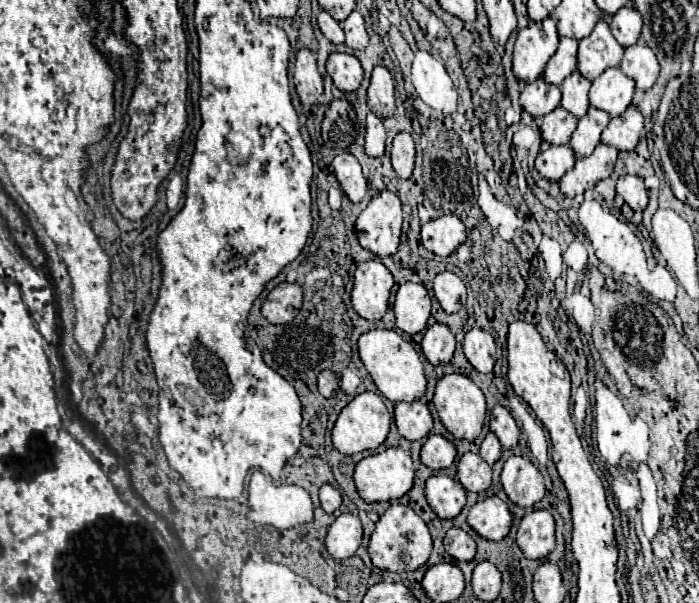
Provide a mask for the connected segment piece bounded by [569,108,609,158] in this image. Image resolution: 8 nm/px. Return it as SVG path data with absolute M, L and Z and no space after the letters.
M589 108L587 114L583 118L579 118L577 130L573 132L571 142L569 142L569 146L577 158L589 156L595 150L595 146L599 144L601 132L607 124L609 124L609 114L601 112L597 108Z

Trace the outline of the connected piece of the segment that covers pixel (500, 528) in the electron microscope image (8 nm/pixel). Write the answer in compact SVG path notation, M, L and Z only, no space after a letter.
M497 496L479 500L467 516L467 524L485 540L503 540L511 528L511 512Z

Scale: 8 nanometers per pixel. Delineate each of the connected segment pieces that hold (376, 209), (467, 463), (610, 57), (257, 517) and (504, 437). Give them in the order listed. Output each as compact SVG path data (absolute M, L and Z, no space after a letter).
M383 190L359 214L355 232L359 244L379 258L393 256L399 248L401 236L401 202L397 194Z
M473 452L459 458L457 478L467 492L485 492L491 486L491 466Z
M599 20L593 32L579 42L577 70L587 80L593 80L601 76L607 68L619 66L621 56L623 56L623 48L609 32L609 24L605 20Z
M253 470L249 480L249 512L247 519L256 524L269 524L279 530L293 528L297 524L313 522L313 502L307 490L295 484L277 484L269 476L265 476L259 470Z
M495 406L491 410L491 420L489 420L489 428L491 432L499 438L501 446L505 450L513 450L517 446L519 440L519 428L511 416L511 412L503 406Z

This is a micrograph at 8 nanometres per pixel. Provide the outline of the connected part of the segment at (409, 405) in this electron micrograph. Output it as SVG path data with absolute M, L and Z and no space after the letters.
M399 402L395 406L395 424L403 438L421 440L433 428L433 418L425 404L415 402Z

